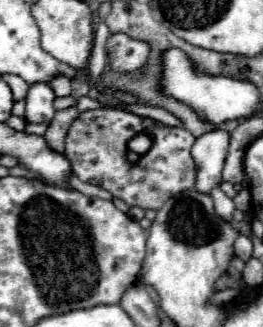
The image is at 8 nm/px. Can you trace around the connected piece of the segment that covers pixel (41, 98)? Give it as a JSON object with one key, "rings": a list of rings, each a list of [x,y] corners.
{"rings":[[[32,84],[24,96],[28,122],[50,122],[54,118],[56,94],[48,84]]]}

